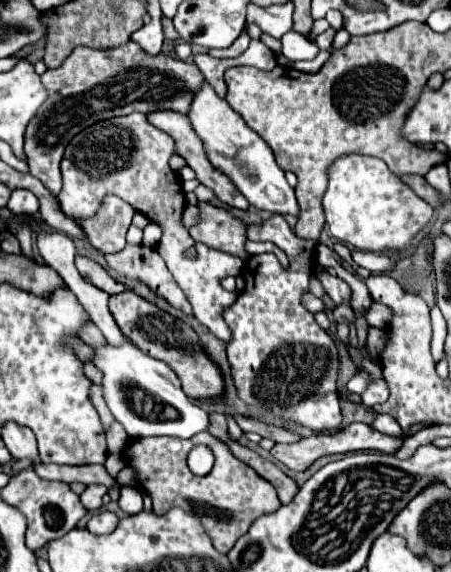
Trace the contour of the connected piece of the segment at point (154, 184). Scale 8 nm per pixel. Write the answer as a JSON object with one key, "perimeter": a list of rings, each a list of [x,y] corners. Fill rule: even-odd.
{"perimeter":[[[134,112],[134,114],[128,114],[128,116],[120,116],[120,118],[112,118],[112,120],[102,120],[102,122],[98,122],[98,124],[94,124],[94,126],[88,126],[86,130],[82,130],[80,134],[76,134],[74,138],[72,138],[72,142],[66,146],[66,152],[64,152],[64,158],[62,158],[62,178],[64,178],[64,186],[62,186],[62,190],[60,190],[60,194],[58,194],[58,200],[60,200],[60,206],[62,206],[62,210],[64,210],[64,214],[66,216],[70,216],[70,218],[76,218],[76,220],[86,220],[86,218],[92,218],[96,212],[98,212],[98,208],[102,206],[102,202],[104,202],[104,198],[106,196],[110,196],[110,194],[114,194],[114,196],[118,196],[118,198],[122,198],[122,200],[126,200],[128,204],[132,204],[132,208],[134,210],[138,210],[138,212],[142,212],[142,214],[146,214],[152,222],[156,222],[160,228],[162,228],[162,238],[160,238],[160,242],[158,242],[158,252],[160,252],[160,256],[164,258],[164,262],[166,262],[166,266],[168,266],[168,270],[172,272],[172,276],[174,276],[174,280],[178,282],[178,286],[182,288],[182,292],[186,294],[186,298],[190,300],[190,304],[192,304],[192,310],[194,310],[194,316],[214,334],[214,336],[218,336],[220,340],[224,340],[224,342],[228,342],[228,338],[230,338],[230,330],[228,330],[228,326],[226,326],[226,322],[224,322],[224,318],[222,318],[222,312],[224,312],[224,308],[226,306],[230,306],[234,300],[236,300],[236,294],[232,294],[232,292],[228,292],[228,290],[224,290],[222,288],[222,284],[220,284],[220,280],[222,278],[226,278],[226,276],[238,276],[240,274],[240,270],[242,270],[242,266],[244,266],[244,262],[240,260],[240,258],[236,258],[236,256],[230,256],[230,254],[226,254],[226,252],[220,252],[220,250],[212,250],[212,248],[208,248],[208,246],[194,246],[194,242],[192,242],[192,238],[190,238],[190,234],[188,234],[188,230],[184,228],[184,224],[182,224],[182,212],[184,212],[184,208],[186,208],[186,198],[184,198],[184,190],[182,190],[182,182],[178,180],[178,174],[170,168],[170,164],[168,164],[168,160],[170,160],[170,156],[174,154],[174,150],[176,150],[176,144],[174,144],[174,140],[170,138],[170,134],[166,134],[164,130],[158,130],[156,126],[152,126],[150,122],[148,122],[148,118],[144,116],[144,114],[140,114],[140,112]],[[194,246],[194,250],[196,250],[196,256],[194,258],[190,258],[190,256],[186,256],[186,250],[188,248],[192,248]]]}

